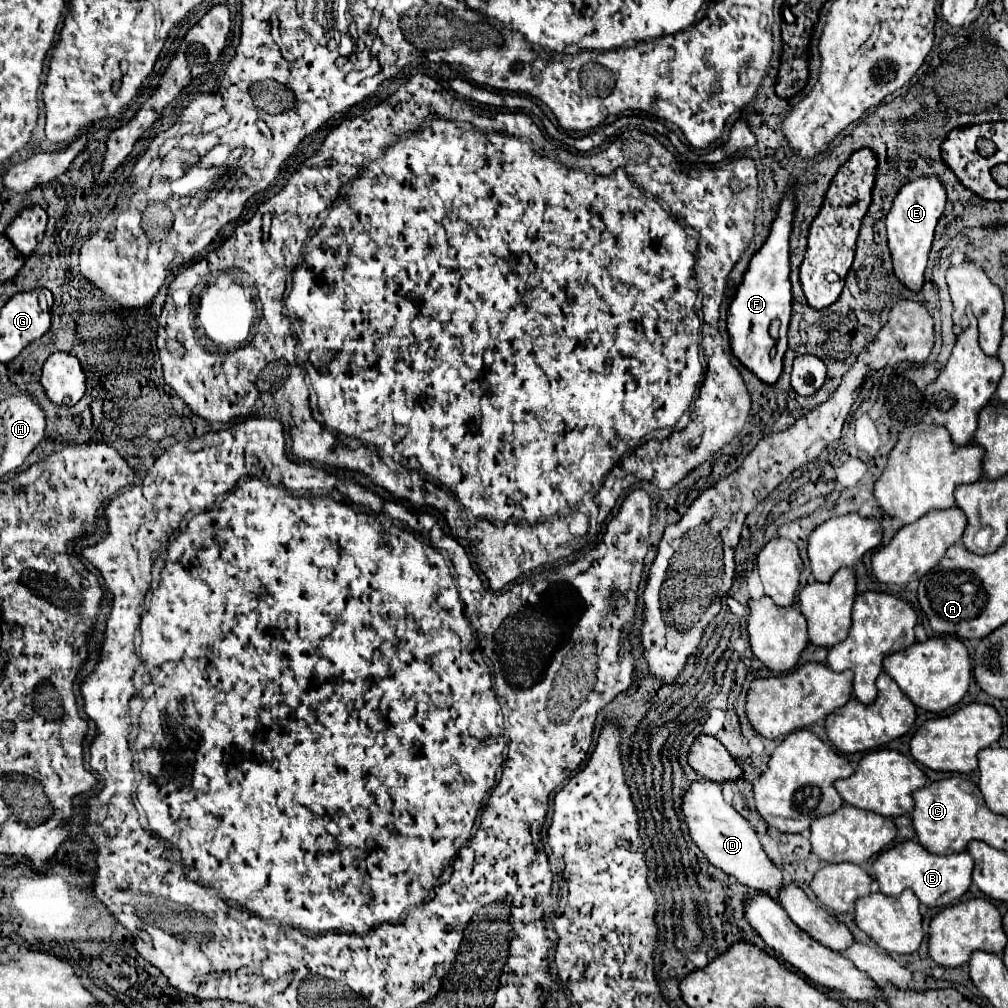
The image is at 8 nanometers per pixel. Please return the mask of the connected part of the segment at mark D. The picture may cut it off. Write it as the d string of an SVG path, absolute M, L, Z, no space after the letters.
M696 780L696 782L688 784L688 788L682 794L680 814L684 816L690 840L704 852L704 856L710 864L724 870L726 874L736 876L736 880L748 888L772 892L782 886L782 882L784 882L782 874L772 864L772 860L766 856L766 852L762 850L756 832L732 808L732 804L728 804L724 800L722 790L716 786L716 782Z

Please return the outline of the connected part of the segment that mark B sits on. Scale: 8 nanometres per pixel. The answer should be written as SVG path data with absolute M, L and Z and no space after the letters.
M906 840L878 854L872 868L874 868L876 882L880 884L880 890L884 894L898 896L902 890L910 888L924 906L938 908L938 906L948 906L956 902L968 890L972 882L970 876L972 876L974 862L968 852L942 856L942 854L928 852L914 840Z

